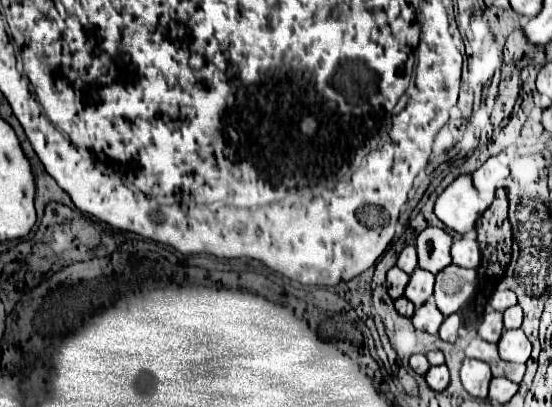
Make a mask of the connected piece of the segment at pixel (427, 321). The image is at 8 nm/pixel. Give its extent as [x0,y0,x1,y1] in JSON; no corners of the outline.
[412,299,444,335]

